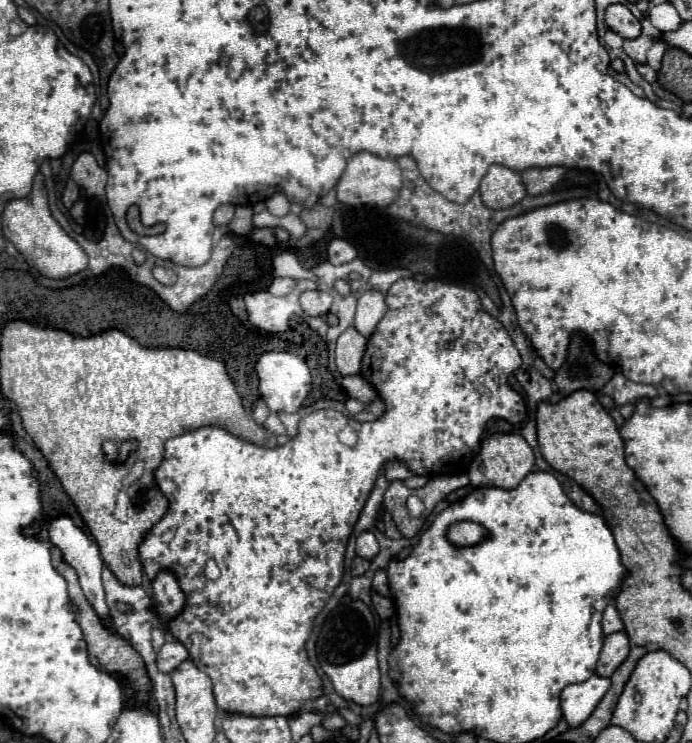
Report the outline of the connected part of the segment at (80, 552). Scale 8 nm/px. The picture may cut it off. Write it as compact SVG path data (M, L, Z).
M57 517L57 519L53 519L51 525L49 525L49 537L51 537L53 545L57 545L63 551L65 561L77 571L79 581L81 581L81 589L83 589L87 601L91 603L91 607L95 609L95 613L101 617L103 625L105 627L113 627L113 619L109 617L109 607L103 601L103 597L105 597L103 595L103 583L101 583L103 561L101 561L101 555L99 555L99 547L95 543L91 543L89 535L83 529L77 529L75 523L69 517Z

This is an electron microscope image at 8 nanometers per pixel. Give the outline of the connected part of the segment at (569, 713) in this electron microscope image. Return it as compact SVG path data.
M593 675L587 681L567 685L561 691L561 709L563 709L563 717L569 723L569 727L581 725L593 713L597 703L607 693L609 685L611 685L609 679Z

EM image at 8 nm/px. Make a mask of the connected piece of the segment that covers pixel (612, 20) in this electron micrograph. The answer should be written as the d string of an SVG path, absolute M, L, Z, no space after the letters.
M609 5L605 11L605 23L623 39L635 39L641 33L641 23L625 5Z

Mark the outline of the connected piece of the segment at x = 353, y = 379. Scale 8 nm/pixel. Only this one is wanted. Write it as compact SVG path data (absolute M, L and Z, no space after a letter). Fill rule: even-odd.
M361 375L343 377L341 385L343 385L343 389L347 391L349 397L359 399L359 401L363 401L363 403L371 403L371 401L377 397L375 389L373 389L373 387L371 387L371 385L361 377Z

